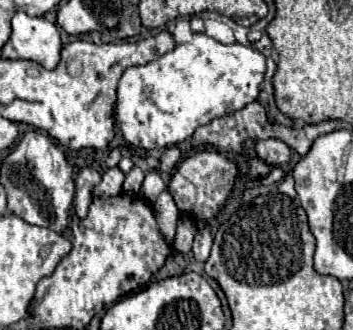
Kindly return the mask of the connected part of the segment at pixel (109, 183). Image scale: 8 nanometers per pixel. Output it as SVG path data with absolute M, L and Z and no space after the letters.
M113 167L113 169L107 169L103 173L103 179L99 185L95 185L93 189L93 195L95 197L111 197L111 195L117 195L121 193L121 185L123 185L123 173L119 167Z

